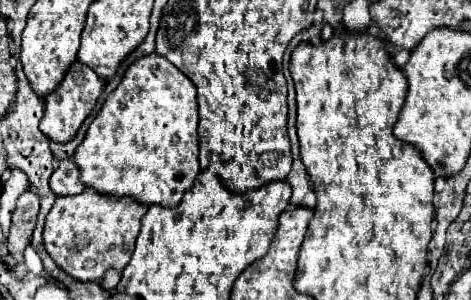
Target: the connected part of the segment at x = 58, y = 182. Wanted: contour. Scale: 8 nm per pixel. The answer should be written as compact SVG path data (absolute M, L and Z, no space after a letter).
M64 158L58 162L56 170L50 176L50 188L56 196L80 194L86 188L78 176L78 166L72 158Z

